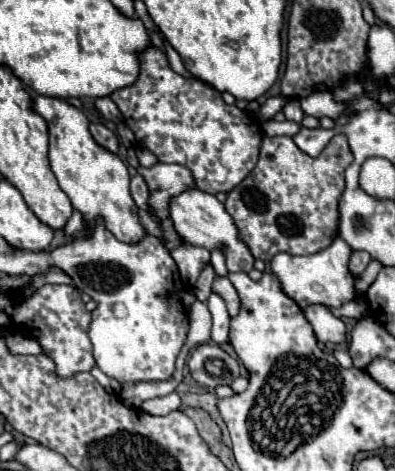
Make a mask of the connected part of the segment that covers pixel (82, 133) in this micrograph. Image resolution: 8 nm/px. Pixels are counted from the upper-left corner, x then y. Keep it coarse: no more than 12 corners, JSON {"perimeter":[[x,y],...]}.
{"perimeter":[[65,99],[31,101],[73,209],[125,243],[145,229],[127,165]]}

